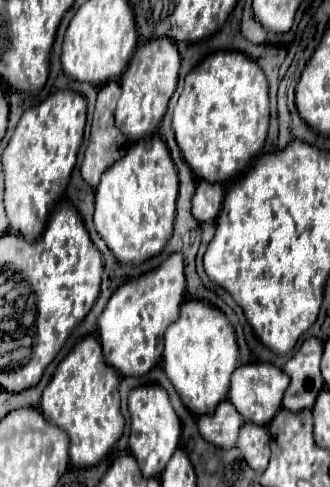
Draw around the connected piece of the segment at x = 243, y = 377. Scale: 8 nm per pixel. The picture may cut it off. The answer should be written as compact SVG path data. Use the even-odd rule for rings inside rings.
M244 364L238 366L232 374L228 398L236 406L236 410L240 410L244 420L256 422L258 426L268 426L268 422L272 422L276 412L282 408L286 388L288 388L288 374L284 374L280 368L272 364Z

